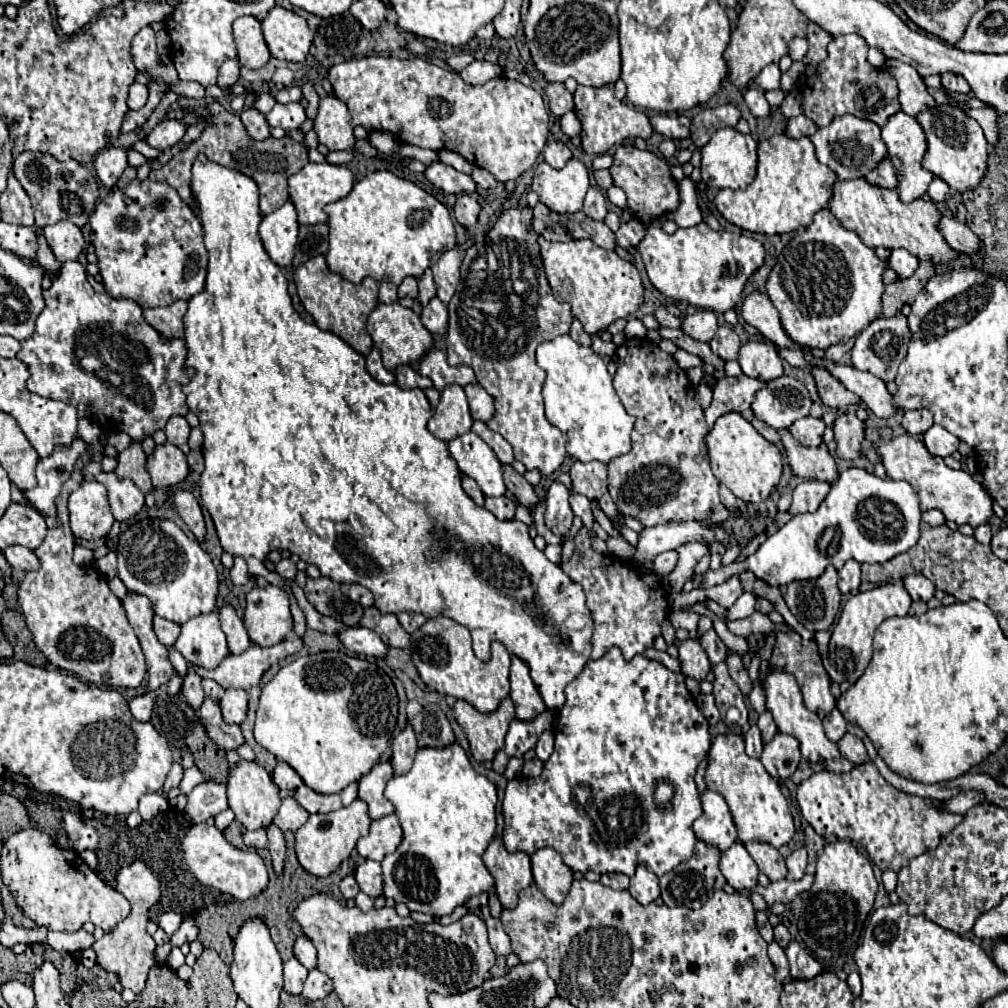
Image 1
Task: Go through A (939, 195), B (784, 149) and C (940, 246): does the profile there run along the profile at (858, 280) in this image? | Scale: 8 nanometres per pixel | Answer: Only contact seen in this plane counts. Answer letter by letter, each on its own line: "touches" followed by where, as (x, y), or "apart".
A: apart
B: touches (812, 219)
C: touches (849, 229)

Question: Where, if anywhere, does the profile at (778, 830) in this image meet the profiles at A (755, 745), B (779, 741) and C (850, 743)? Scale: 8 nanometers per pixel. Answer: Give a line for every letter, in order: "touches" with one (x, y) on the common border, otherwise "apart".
A: touches (745, 750)
B: touches (767, 770)
C: apart

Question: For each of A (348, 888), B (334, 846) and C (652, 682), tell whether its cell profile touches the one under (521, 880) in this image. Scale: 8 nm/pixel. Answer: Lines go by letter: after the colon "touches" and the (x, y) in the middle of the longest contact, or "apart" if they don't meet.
A: apart
B: apart
C: touches (515, 850)

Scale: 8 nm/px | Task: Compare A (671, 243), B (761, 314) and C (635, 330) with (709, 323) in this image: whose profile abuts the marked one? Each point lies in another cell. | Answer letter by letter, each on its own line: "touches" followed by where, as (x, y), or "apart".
A: touches (708, 309)
B: apart
C: apart

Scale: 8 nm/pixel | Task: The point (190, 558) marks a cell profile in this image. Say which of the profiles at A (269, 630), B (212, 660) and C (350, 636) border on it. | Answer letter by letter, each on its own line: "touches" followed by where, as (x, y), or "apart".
A: apart
B: touches (197, 616)
C: apart

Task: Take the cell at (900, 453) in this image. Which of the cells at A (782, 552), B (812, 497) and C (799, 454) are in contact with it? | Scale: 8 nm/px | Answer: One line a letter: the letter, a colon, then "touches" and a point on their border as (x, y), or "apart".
A: touches (913, 489)
B: apart
C: apart

